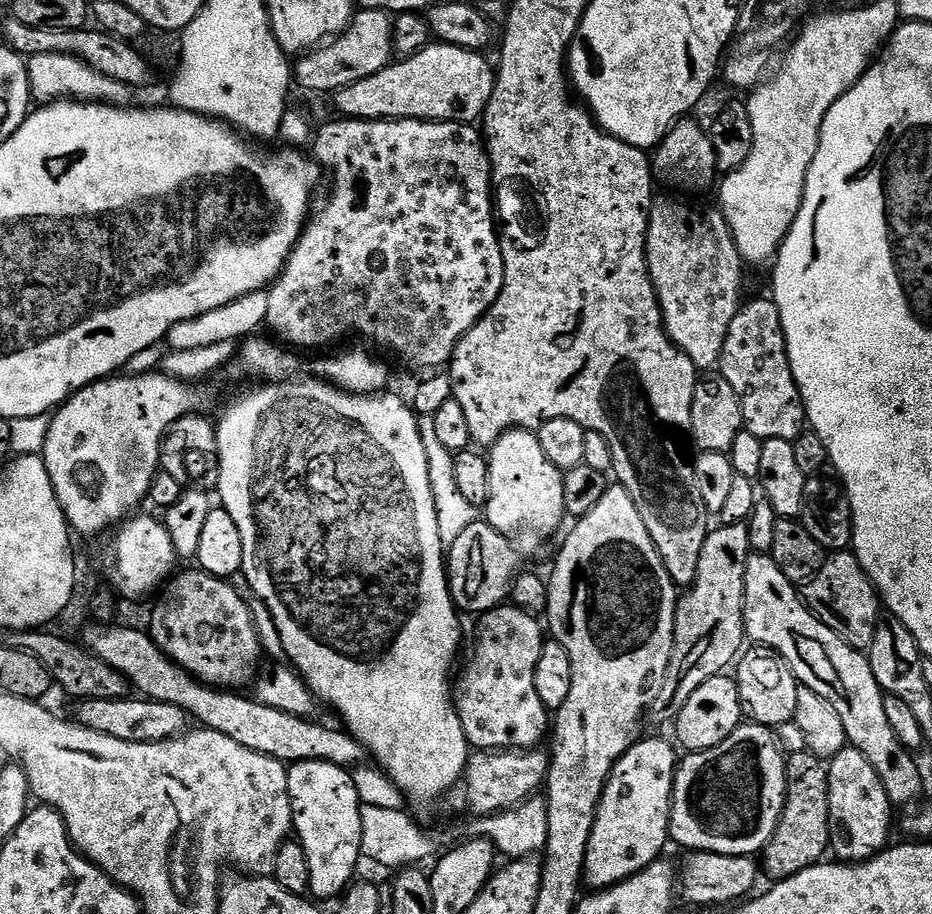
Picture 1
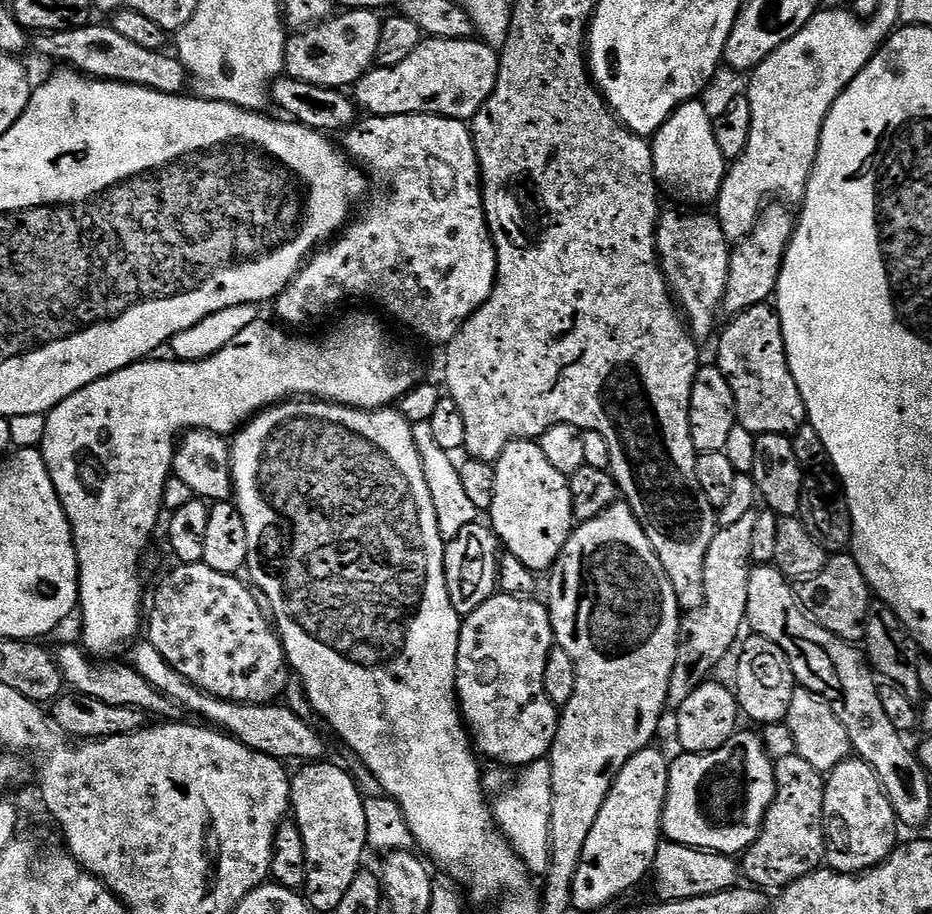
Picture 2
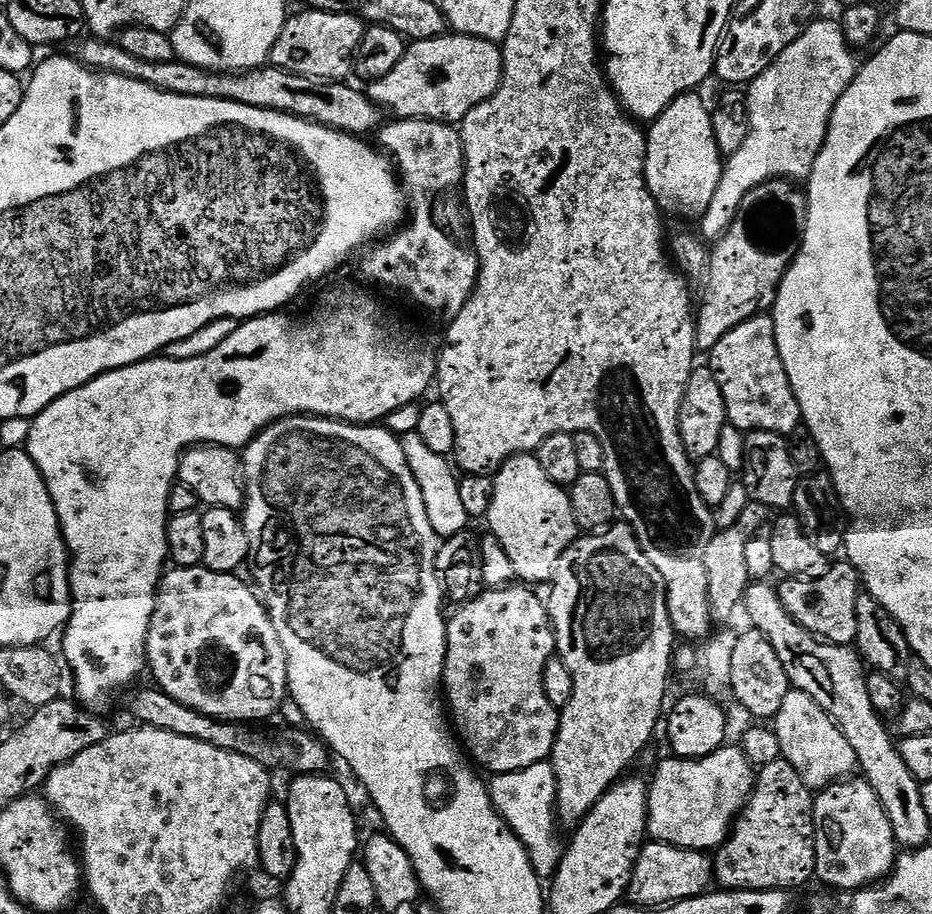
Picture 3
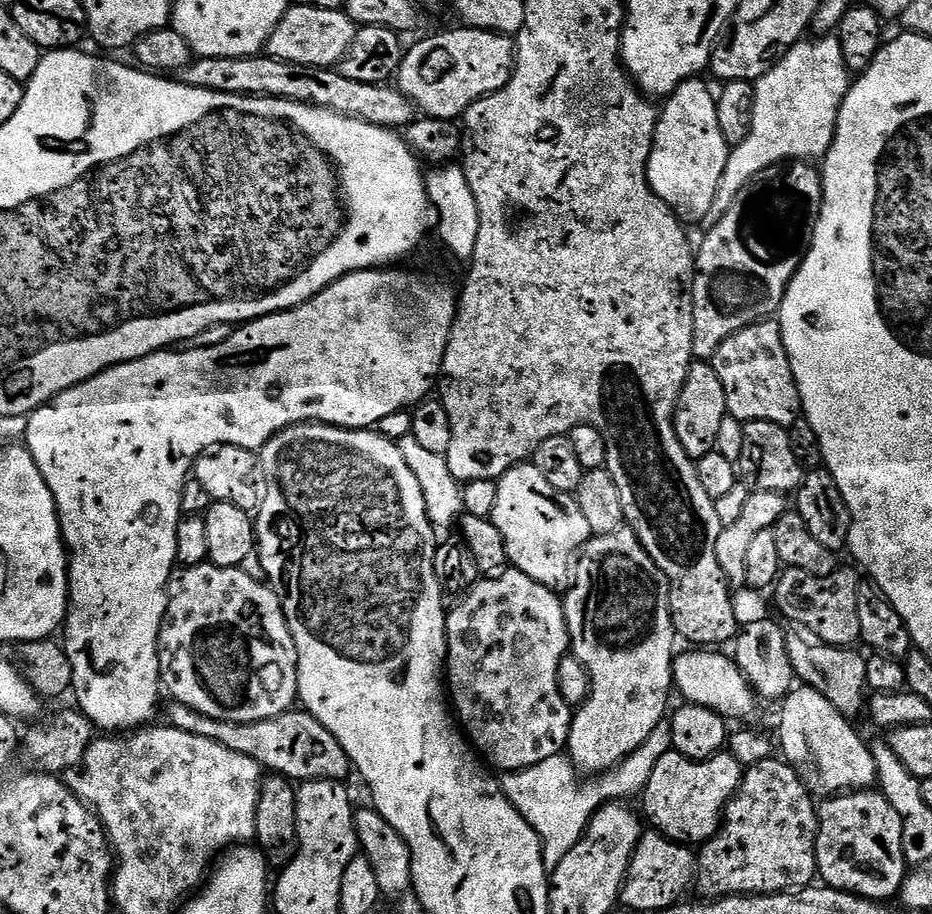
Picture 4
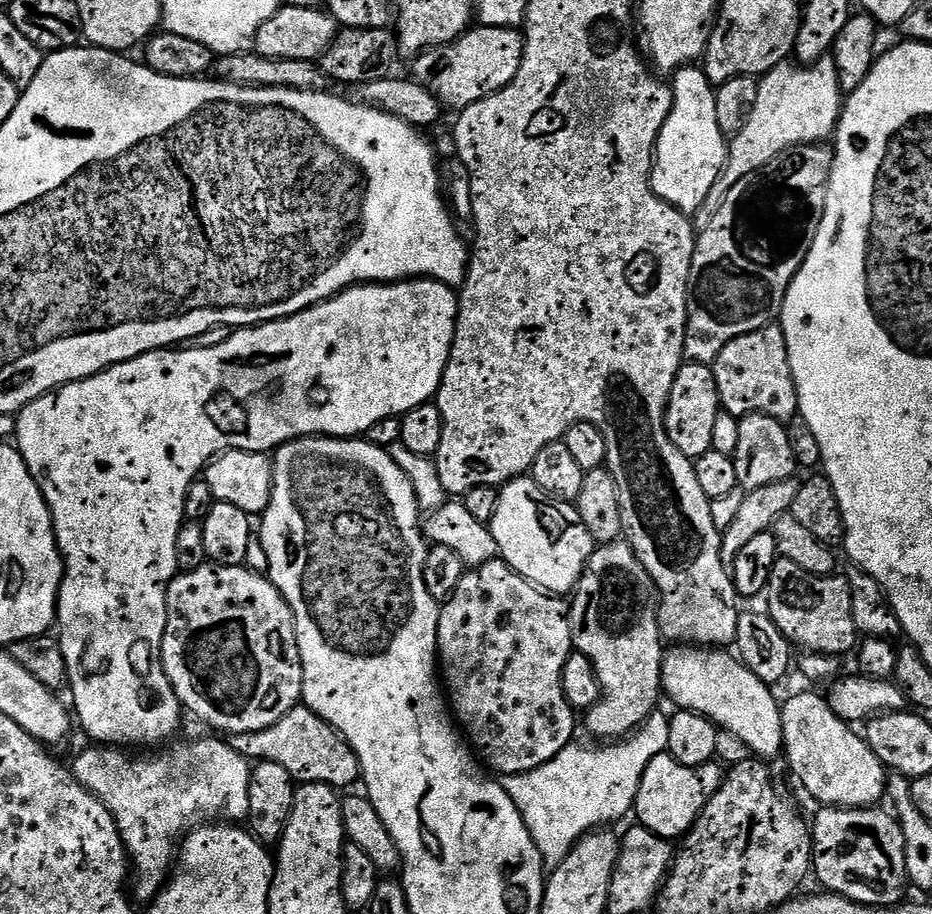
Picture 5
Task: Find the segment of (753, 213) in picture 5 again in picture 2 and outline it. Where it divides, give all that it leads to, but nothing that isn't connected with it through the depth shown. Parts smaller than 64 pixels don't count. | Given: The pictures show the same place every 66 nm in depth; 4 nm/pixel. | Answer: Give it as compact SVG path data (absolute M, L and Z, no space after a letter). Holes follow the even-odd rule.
M772 202L761 211L760 219L752 227L745 240L739 241L731 249L730 278L726 286L723 311L728 314L744 312L750 306L771 301L776 283L780 280L780 268L788 252L788 243L794 231L794 212L784 202Z

